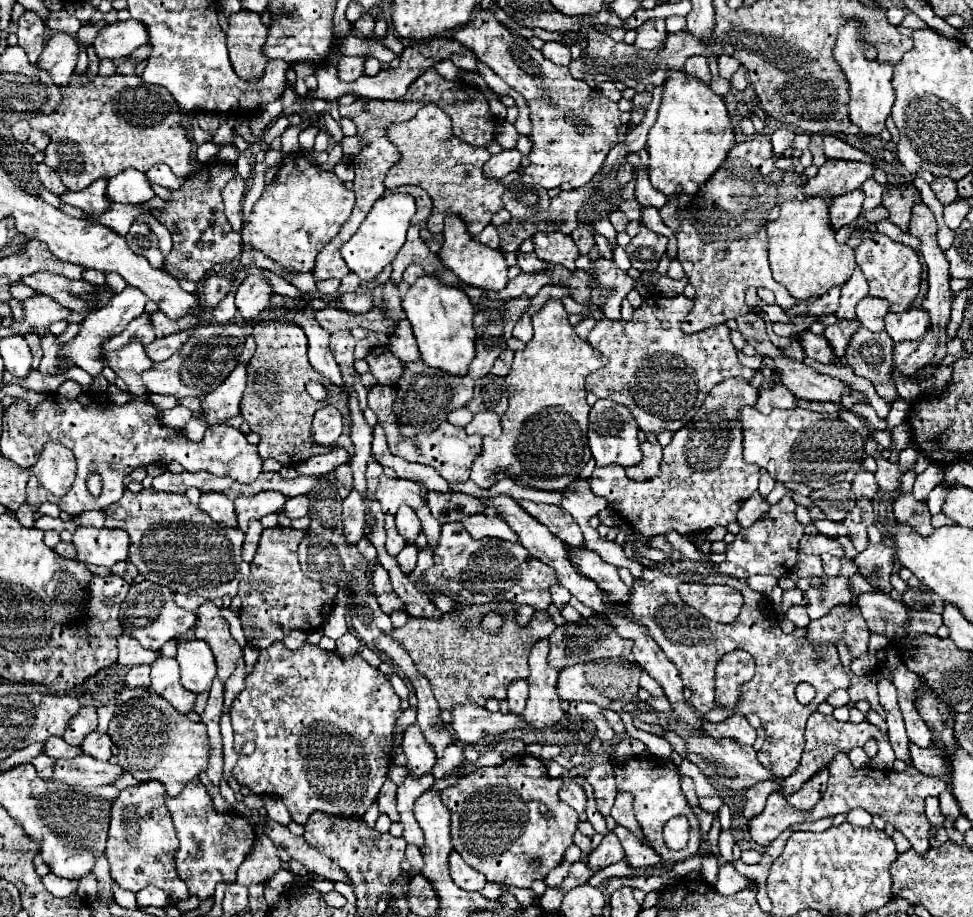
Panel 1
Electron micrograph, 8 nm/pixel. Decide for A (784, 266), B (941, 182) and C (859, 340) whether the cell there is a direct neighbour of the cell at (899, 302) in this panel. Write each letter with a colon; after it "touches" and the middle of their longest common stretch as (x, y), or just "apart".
A: touches (855, 258)
B: apart
C: apart

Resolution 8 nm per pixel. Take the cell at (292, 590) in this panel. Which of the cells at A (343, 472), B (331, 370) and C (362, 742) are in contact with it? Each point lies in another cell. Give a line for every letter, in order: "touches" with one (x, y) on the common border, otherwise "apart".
A: apart
B: apart
C: touches (271, 644)

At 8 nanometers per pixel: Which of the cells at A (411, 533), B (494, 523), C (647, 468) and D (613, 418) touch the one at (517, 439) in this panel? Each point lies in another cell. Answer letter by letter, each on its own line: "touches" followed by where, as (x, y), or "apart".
A: apart
B: apart
C: apart
D: touches (587, 434)

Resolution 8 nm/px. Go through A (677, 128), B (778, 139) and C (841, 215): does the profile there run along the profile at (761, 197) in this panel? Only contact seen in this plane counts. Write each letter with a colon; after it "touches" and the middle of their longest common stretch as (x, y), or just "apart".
A: touches (704, 185)
B: touches (771, 144)
C: apart

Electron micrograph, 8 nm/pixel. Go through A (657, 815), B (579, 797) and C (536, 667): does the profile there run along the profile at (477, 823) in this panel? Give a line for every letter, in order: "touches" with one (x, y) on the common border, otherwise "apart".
A: apart
B: touches (564, 801)
C: apart

